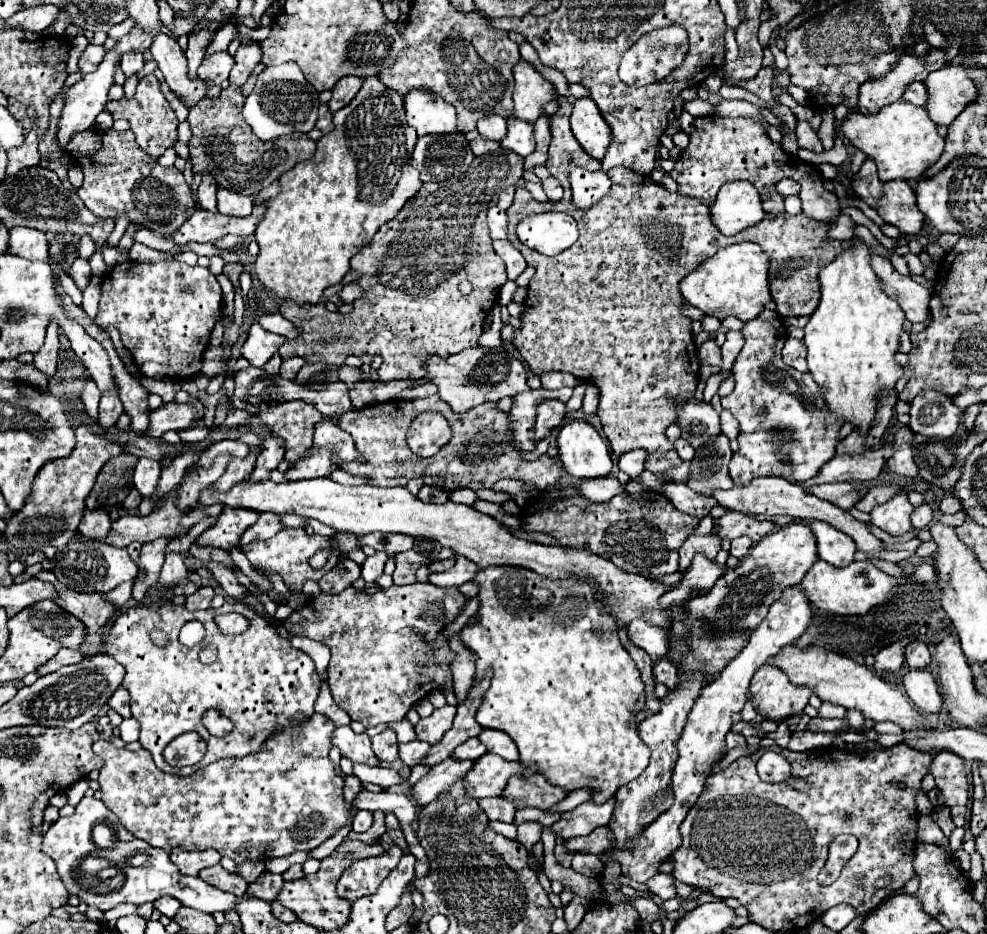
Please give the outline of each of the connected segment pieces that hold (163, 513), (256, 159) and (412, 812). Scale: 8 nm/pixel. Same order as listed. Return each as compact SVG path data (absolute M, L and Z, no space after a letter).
M172 492L172 494L162 502L162 508L160 508L158 512L150 514L150 516L130 516L130 514L120 516L118 520L112 522L110 532L108 532L108 536L106 536L102 542L110 544L110 546L126 548L126 546L132 544L132 542L146 544L146 542L152 542L152 540L162 538L162 536L166 536L166 538L178 538L178 536L184 536L194 522L198 522L198 520L202 520L202 518L208 518L208 516L218 518L218 514L222 512L222 506L200 506L200 508L194 508L190 514L178 514L178 508L174 506L174 494L176 494L176 492Z
M230 84L220 92L218 98L204 98L202 102L198 102L198 106L194 106L188 114L188 122L192 126L192 140L188 142L188 148L194 174L208 172L216 178L218 186L244 196L254 196L256 192L278 180L280 174L294 168L298 160L310 160L316 152L316 142L306 134L290 134L270 142L262 142L242 118L244 100L246 98L242 96L240 88Z
M378 794L380 800L376 800L374 804L368 804L368 806L374 806L372 810L382 810L382 812L394 812L396 818L400 820L402 824L402 832L406 836L406 842L412 846L412 844L418 844L418 838L416 838L416 832L412 830L412 822L416 820L416 804L412 802L412 798L404 796L404 794Z

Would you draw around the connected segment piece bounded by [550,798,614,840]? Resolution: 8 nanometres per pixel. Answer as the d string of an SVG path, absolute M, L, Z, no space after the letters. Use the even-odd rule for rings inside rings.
M614 798L600 806L594 802L586 802L570 812L564 812L560 820L554 822L550 828L556 836L562 836L564 840L572 836L586 836L594 828L606 826L612 818L612 810L614 810Z

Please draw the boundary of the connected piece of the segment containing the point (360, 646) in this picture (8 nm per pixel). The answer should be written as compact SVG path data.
M414 582L408 586L392 586L388 590L378 590L374 596L346 588L342 594L320 594L310 600L304 608L294 610L282 626L294 636L306 636L326 644L332 652L328 664L328 686L334 702L348 712L352 720L366 724L366 728L376 724L390 724L402 720L408 710L432 690L452 690L450 664L454 652L448 646L448 638L442 636L448 624L456 620L466 604L466 596L456 588L436 588L428 582Z

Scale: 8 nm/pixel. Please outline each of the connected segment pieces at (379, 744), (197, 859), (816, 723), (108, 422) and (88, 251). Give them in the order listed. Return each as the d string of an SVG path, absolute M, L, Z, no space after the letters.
M386 728L384 732L380 732L378 736L372 738L372 750L374 750L376 758L380 758L382 762L394 762L398 758L396 734L390 728Z
M172 850L170 860L176 864L176 868L182 874L198 876L202 868L214 866L220 862L220 854L216 850L204 850L204 852L186 852L186 850Z
M812 718L808 728L810 732L836 732L836 730L842 730L844 726L844 720L824 720L824 718Z
M110 392L110 394L104 394L100 398L100 412L98 412L98 422L104 430L110 430L112 426L116 426L120 414L124 414L124 408L122 408L122 402L118 398L116 392Z
M78 236L78 244L76 246L78 246L78 256L86 258L86 260L94 254L94 248L96 248L94 242L88 236Z

